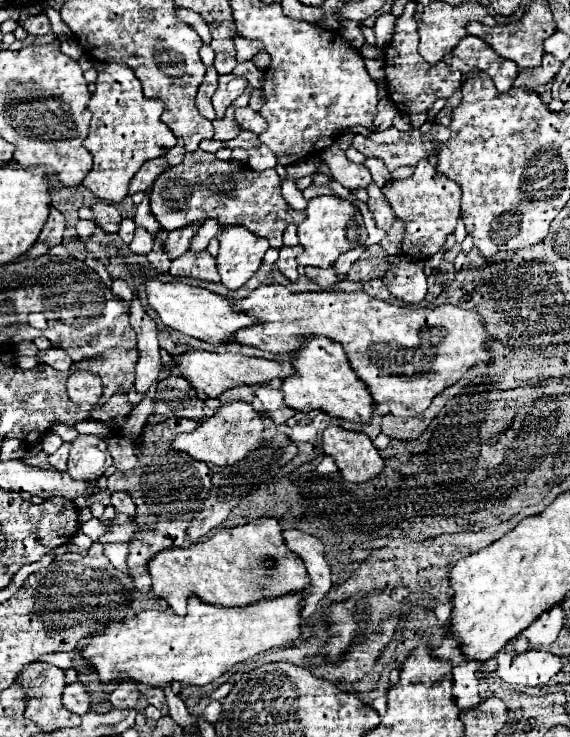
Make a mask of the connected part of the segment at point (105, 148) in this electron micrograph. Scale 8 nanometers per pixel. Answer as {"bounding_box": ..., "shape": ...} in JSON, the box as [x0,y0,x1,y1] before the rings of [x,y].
{"bounding_box":[82,64,176,204],"shape":[[[106,64],[98,72],[96,92],[88,102],[92,112],[90,134],[84,138],[84,148],[94,156],[94,168],[82,180],[98,198],[112,204],[120,202],[128,194],[128,182],[146,160],[164,156],[174,144],[176,136],[160,120],[164,102],[158,98],[144,98],[140,80],[126,64]]]}

